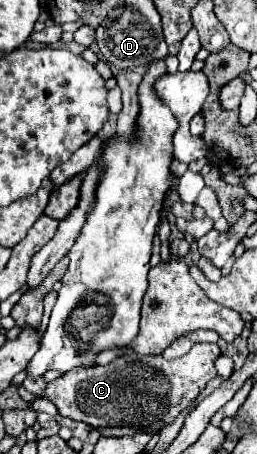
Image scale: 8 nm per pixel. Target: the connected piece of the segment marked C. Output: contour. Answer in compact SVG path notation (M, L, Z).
M196 344L188 354L178 360L166 360L164 356L140 356L140 354L124 354L114 358L106 366L92 366L92 368L74 368L62 374L58 380L48 384L48 400L56 404L58 412L66 418L84 422L92 428L114 428L114 426L128 426L128 428L152 428L162 430L164 426L172 424L180 412L188 410L188 406L200 396L210 380L216 378L214 360L220 356L218 344Z

